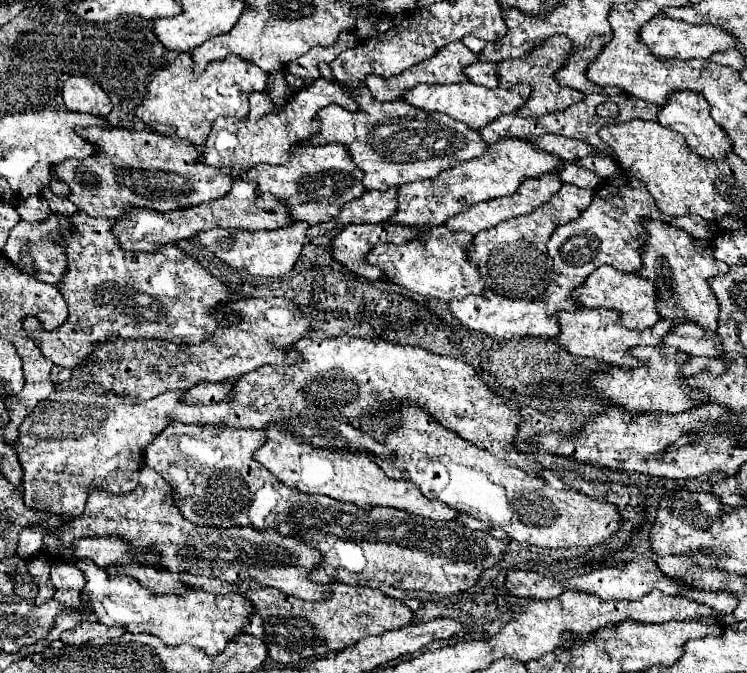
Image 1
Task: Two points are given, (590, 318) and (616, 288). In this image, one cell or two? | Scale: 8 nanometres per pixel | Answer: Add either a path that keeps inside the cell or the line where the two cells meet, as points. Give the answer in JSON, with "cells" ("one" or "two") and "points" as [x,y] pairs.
{"cells":"two","points":[[578,307],[615,310],[618,313],[618,322],[622,326],[631,329],[645,330],[654,327],[660,319]]}

